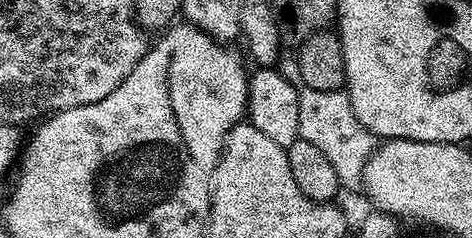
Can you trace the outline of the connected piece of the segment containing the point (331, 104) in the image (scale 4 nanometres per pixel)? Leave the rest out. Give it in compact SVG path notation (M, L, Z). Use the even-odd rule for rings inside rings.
M303 85L298 92L299 139L311 142L331 162L336 169L339 185L343 189L359 189L363 170L378 145L377 139L356 118L352 110L350 96L344 90L320 91Z

